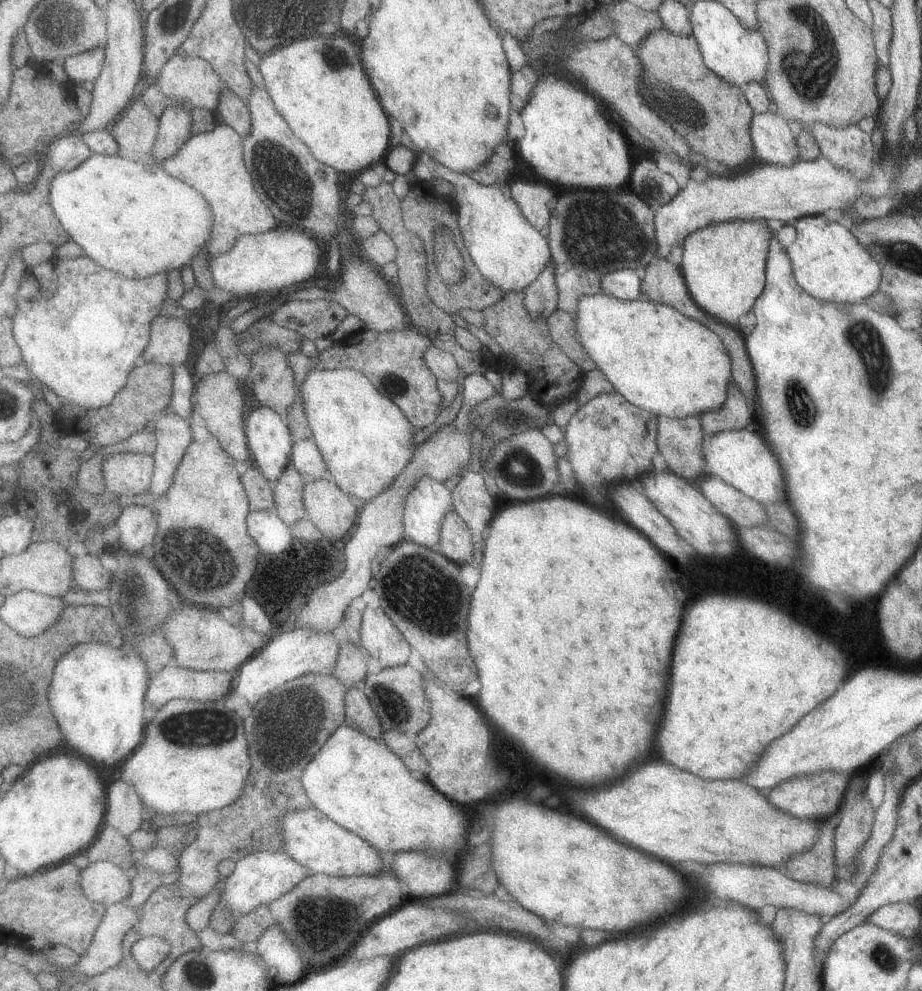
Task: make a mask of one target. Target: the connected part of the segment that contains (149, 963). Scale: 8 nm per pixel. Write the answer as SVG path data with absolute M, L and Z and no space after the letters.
M151 936L151 938L143 938L141 942L137 942L133 946L133 956L139 962L141 970L153 972L157 970L169 956L171 956L173 948L171 944L161 938L161 936Z

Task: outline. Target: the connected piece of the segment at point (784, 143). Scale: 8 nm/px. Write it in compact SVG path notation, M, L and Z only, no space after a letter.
M753 114L749 134L757 162L785 168L799 162L795 138L787 126L789 124L777 114Z

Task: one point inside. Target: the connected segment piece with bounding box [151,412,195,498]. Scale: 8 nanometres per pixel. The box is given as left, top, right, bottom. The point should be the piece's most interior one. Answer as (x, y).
(174, 433)

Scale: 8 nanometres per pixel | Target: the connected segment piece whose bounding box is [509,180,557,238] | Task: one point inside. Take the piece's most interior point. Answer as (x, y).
(534, 198)

